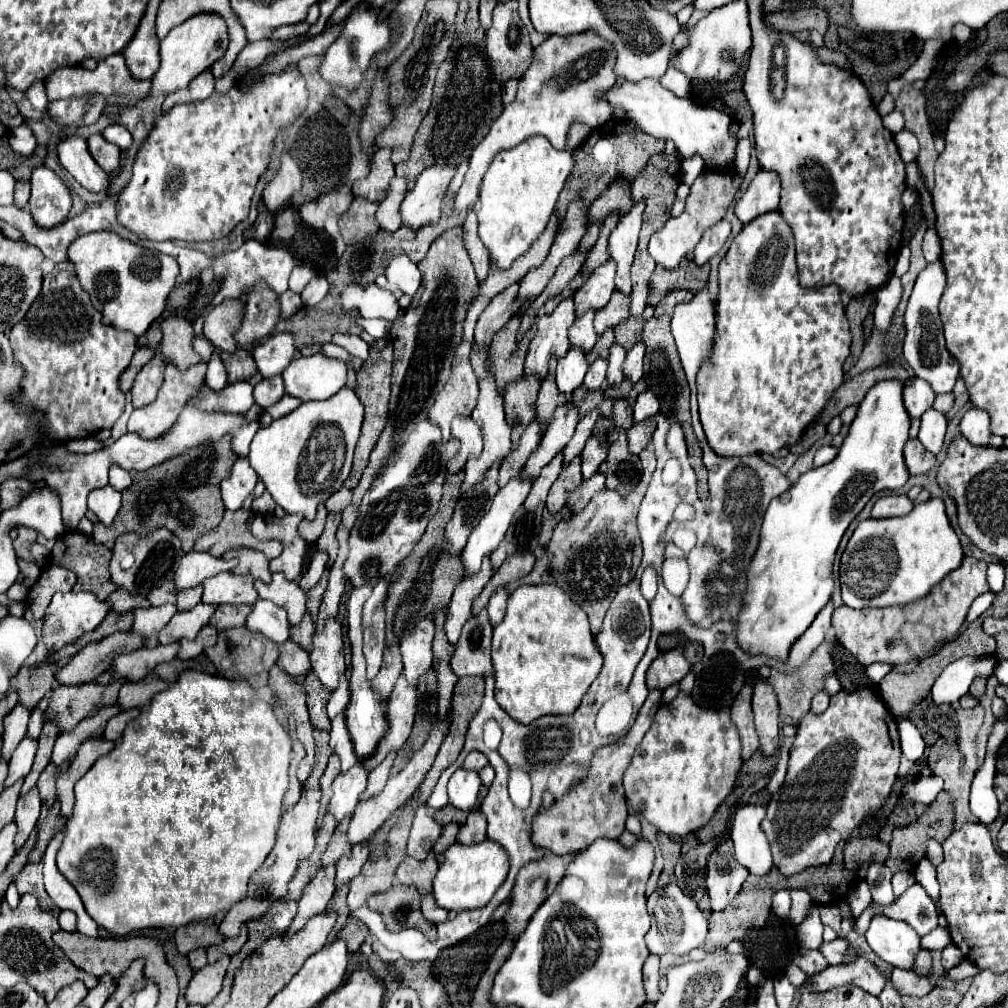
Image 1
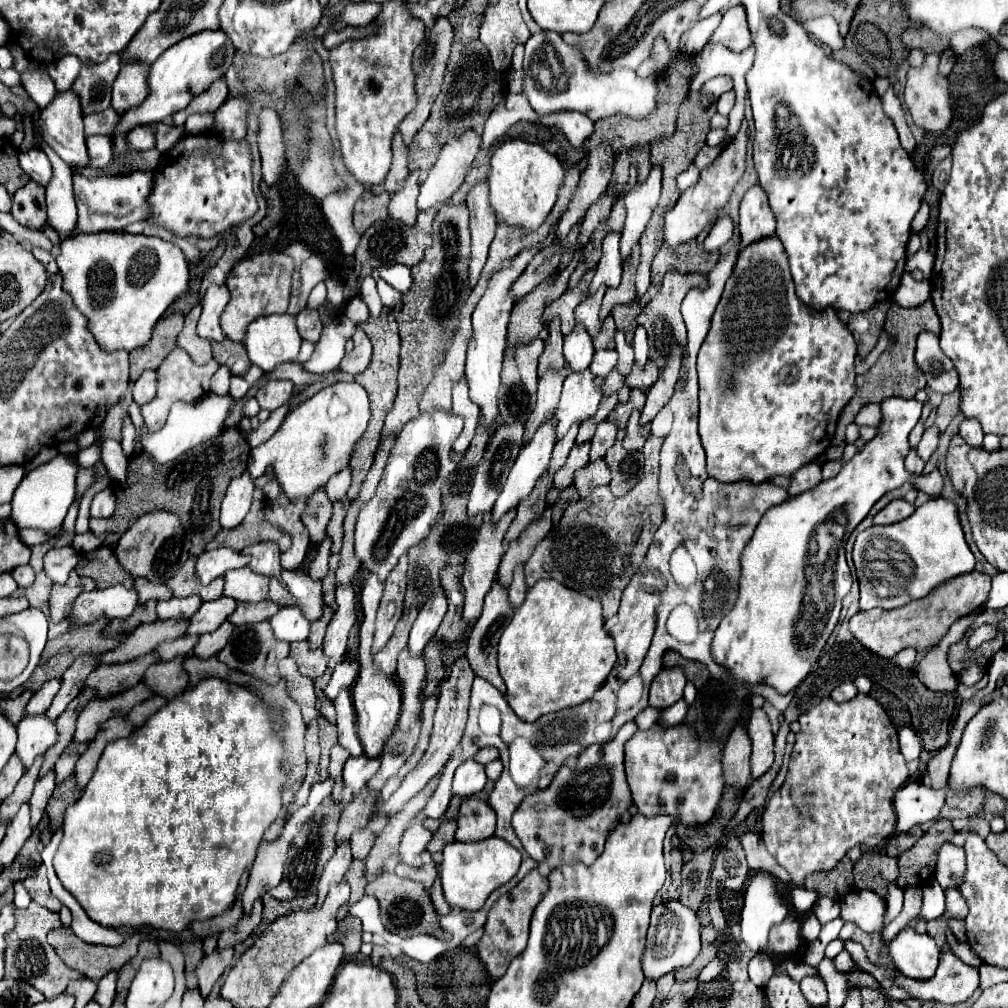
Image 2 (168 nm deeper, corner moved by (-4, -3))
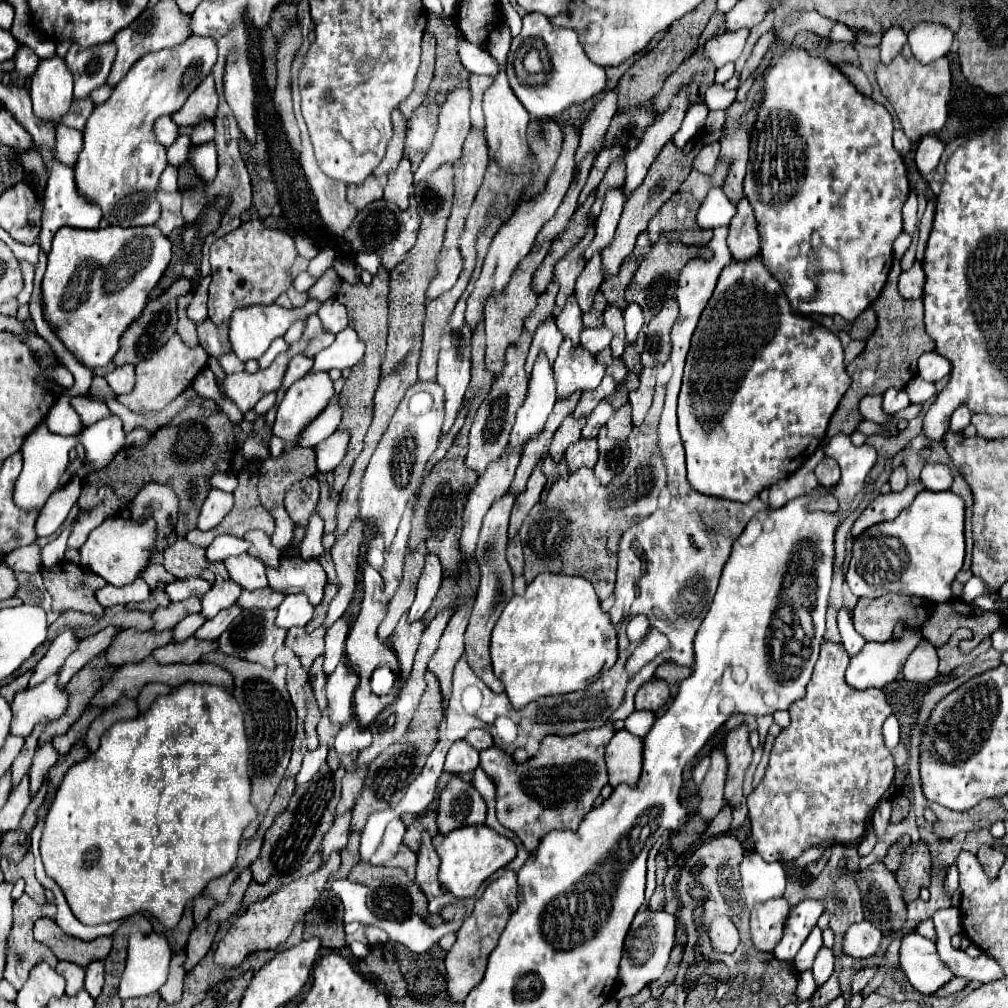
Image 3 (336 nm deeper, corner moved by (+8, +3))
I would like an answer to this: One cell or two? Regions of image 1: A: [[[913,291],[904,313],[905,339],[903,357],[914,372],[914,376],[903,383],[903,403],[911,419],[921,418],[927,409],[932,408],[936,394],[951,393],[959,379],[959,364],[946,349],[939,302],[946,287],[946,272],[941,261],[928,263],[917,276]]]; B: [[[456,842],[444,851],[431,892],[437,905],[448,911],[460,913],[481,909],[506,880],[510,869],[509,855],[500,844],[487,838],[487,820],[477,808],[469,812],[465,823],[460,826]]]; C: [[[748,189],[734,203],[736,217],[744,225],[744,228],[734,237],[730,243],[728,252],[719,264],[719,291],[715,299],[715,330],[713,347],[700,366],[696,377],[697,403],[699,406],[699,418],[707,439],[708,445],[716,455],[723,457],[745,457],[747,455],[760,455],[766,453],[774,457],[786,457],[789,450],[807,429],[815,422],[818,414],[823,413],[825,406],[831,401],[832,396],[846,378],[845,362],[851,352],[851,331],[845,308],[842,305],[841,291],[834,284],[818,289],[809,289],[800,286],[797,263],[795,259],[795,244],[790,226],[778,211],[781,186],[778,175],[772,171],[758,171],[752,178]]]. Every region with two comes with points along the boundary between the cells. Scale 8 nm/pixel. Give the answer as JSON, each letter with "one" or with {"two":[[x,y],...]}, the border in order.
{"A":{"two":[[914,376],[923,379],[937,393]]},"B":{"two":[[486,839],[473,844],[457,842]]},"C":{"two":[[777,210],[756,216],[744,225]]}}

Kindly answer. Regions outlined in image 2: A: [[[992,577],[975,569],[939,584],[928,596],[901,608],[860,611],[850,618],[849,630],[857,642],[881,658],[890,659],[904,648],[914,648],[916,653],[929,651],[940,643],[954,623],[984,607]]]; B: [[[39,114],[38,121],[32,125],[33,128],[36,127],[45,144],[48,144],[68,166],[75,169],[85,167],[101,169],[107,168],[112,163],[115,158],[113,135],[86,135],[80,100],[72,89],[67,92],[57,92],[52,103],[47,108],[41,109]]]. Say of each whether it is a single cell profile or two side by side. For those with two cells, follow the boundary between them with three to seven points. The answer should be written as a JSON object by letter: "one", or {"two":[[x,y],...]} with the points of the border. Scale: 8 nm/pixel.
{"A":"one","B":{"two":[[87,135],[85,143],[87,155],[90,158],[89,166]]}}

